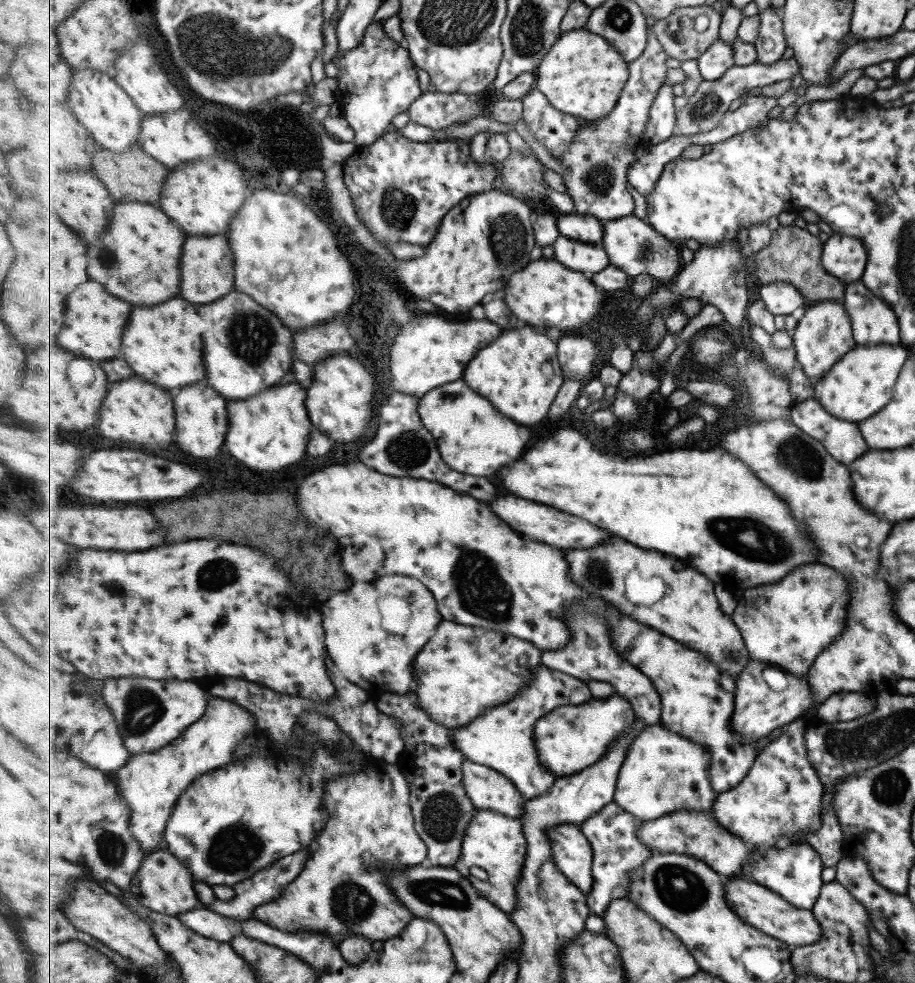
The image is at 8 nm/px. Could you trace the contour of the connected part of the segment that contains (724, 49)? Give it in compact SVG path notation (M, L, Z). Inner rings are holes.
M721 39L717 40L704 55L698 58L698 61L704 80L720 79L736 65L733 43Z

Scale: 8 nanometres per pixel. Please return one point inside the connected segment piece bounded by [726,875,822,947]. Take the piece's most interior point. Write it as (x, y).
(759, 906)

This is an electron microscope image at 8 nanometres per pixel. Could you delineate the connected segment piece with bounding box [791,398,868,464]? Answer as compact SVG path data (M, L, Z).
M815 398L796 403L791 417L798 428L817 440L841 464L849 464L867 452L857 426L827 414Z

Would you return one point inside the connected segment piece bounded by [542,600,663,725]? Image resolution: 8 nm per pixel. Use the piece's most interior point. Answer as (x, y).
(591, 655)

